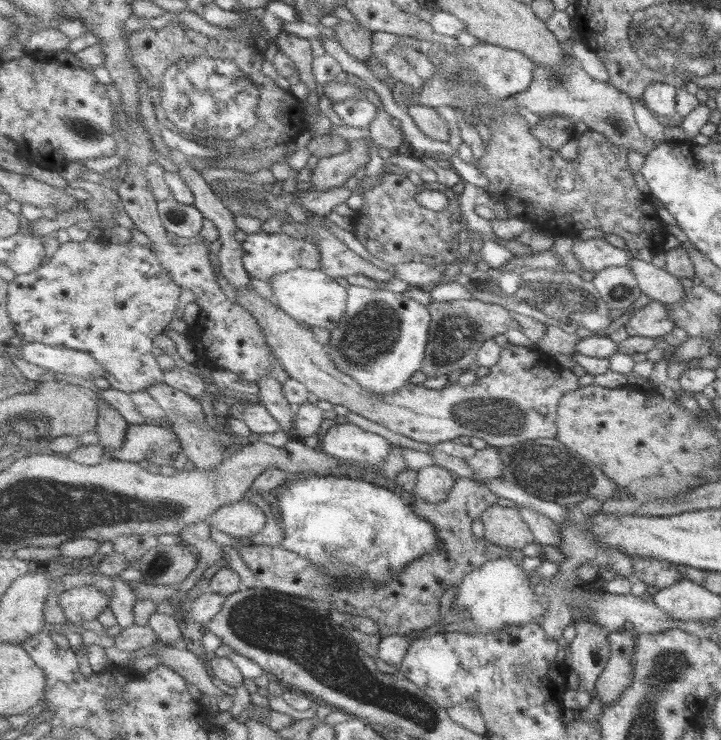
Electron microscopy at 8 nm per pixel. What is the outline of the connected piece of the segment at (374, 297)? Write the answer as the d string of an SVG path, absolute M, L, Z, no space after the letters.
M350 285L348 290L350 291L348 312L342 322L331 331L328 346L334 364L375 395L389 395L401 391L410 384L408 380L424 368L433 319L429 305L424 305L404 293L394 293L380 288L374 290Z

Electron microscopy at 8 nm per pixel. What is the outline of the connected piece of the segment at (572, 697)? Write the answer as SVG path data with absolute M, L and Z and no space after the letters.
M576 617L577 636L571 643L571 652L573 664L570 669L578 674L580 679L580 688L574 691L569 689L564 694L564 706L573 712L582 712L592 704L592 698L596 697L596 682L600 680L602 672L608 668L608 662L612 658L612 644L608 638L608 630L602 628L598 622L592 622L588 618Z

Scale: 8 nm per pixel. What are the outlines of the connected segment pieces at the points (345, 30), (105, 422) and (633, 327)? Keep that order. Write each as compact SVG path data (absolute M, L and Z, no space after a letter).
M343 21L335 27L341 46L355 58L366 63L374 56L372 50L373 31L360 23Z
M108 401L100 403L100 418L97 431L100 432L102 446L108 449L121 449L125 445L131 424Z
M652 301L635 311L626 328L630 336L660 339L664 334L670 333L675 326L676 322L669 317L666 306L661 302Z

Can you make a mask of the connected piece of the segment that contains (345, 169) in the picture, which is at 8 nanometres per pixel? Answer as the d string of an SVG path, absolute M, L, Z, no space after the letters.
M352 140L352 146L346 153L325 157L313 161L313 175L310 181L315 186L310 191L326 191L342 187L360 170L370 164L370 144L364 140Z

